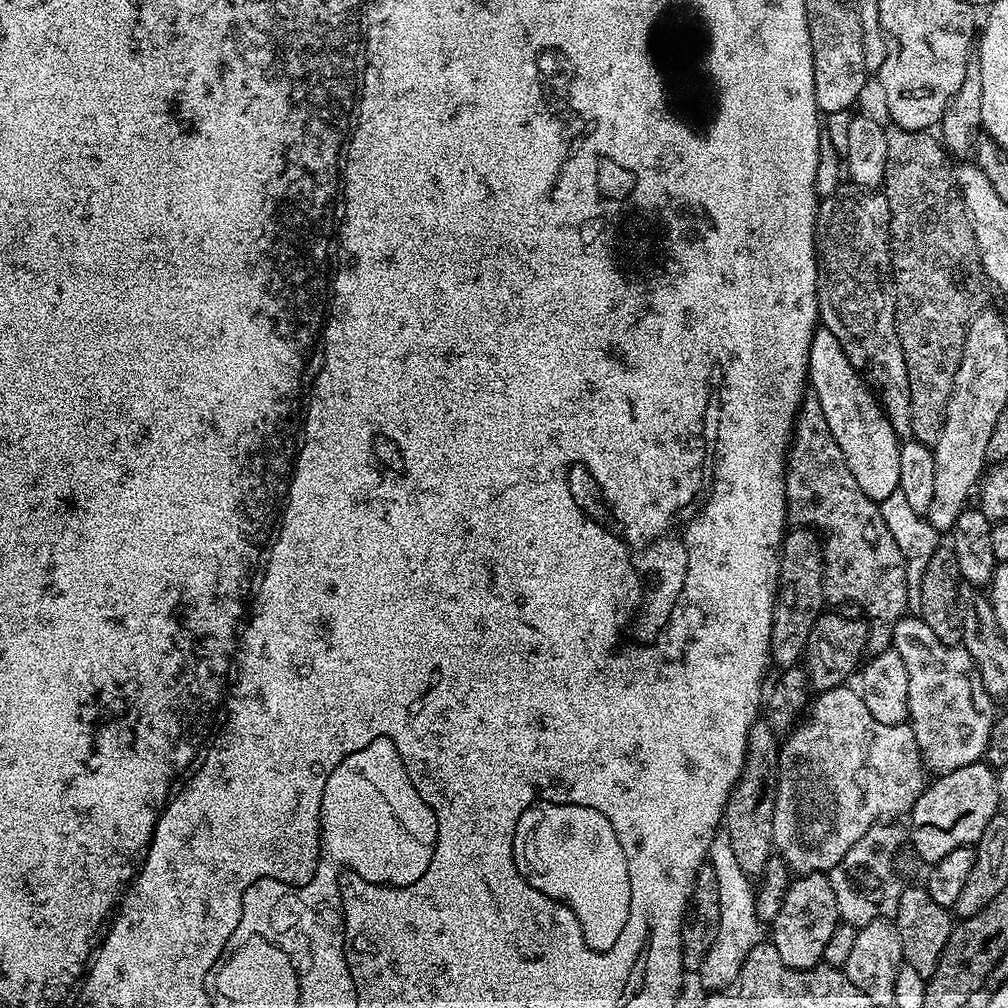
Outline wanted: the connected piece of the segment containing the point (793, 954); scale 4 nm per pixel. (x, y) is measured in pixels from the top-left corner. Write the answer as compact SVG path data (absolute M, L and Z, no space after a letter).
M805 872L789 883L782 910L778 910L778 918L774 918L770 925L770 942L788 968L814 968L823 961L826 942L830 942L830 934L834 934L839 923L838 904L827 875Z

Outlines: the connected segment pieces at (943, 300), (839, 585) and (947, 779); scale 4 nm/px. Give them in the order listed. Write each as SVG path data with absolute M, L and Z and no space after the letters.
M888 126L885 127L884 132L886 134L886 174L884 175L882 191L885 200L890 206L891 222L889 224L889 231L890 249L892 252L892 276L896 293L896 333L898 334L898 342L902 346L902 354L906 358L906 374L910 378L911 439L929 446L934 446L938 442L938 438L942 438L942 426L944 425L946 406L948 405L950 394L954 390L954 378L958 374L960 359L964 357L964 343L966 342L968 327L970 326L970 322L974 322L976 315L984 311L986 305L989 303L988 288L990 289L990 281L980 261L980 255L976 249L974 230L972 229L972 220L968 217L968 211L960 193L960 185L956 183L956 174L953 165L951 163L948 165L950 156L944 145L935 135L932 137L933 133L928 130L915 132L914 130Z
M815 394L805 395L792 424L792 438L784 462L784 503L787 519L793 525L815 530L822 536L824 532L822 555L825 601L850 599L858 602L858 606L862 606L864 611L863 619L868 625L867 651L872 654L885 652L892 643L892 628L908 612L906 566L902 552L894 542L894 536L890 534L890 530L886 530L886 522L882 522L879 503L862 494L862 486L854 482L854 474L850 474L850 466L842 449L838 447L838 442L834 442L834 434L830 434L826 414L822 414L822 402L818 402Z
M987 763L962 766L953 772L937 775L935 779L916 799L910 813L912 848L928 866L946 858L950 850L976 845L986 826L990 826L990 818L1001 811L996 772Z

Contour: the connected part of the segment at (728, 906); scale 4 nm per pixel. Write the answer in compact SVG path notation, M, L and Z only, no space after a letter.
M717 834L712 837L706 862L718 878L718 936L714 938L710 950L706 950L706 958L700 963L698 975L706 987L712 988L708 990L719 990L728 987L746 954L762 943L766 928L756 914L753 881L744 873L742 866L738 866L738 858L734 855L728 836Z

